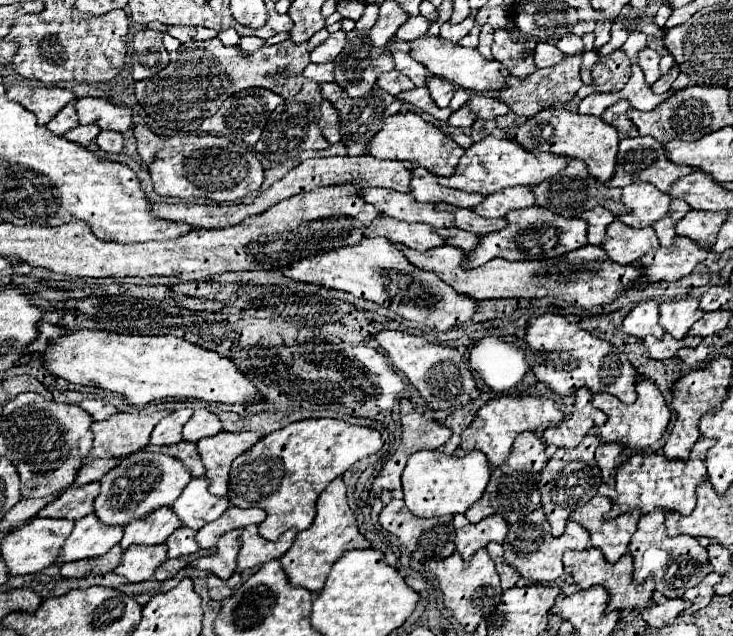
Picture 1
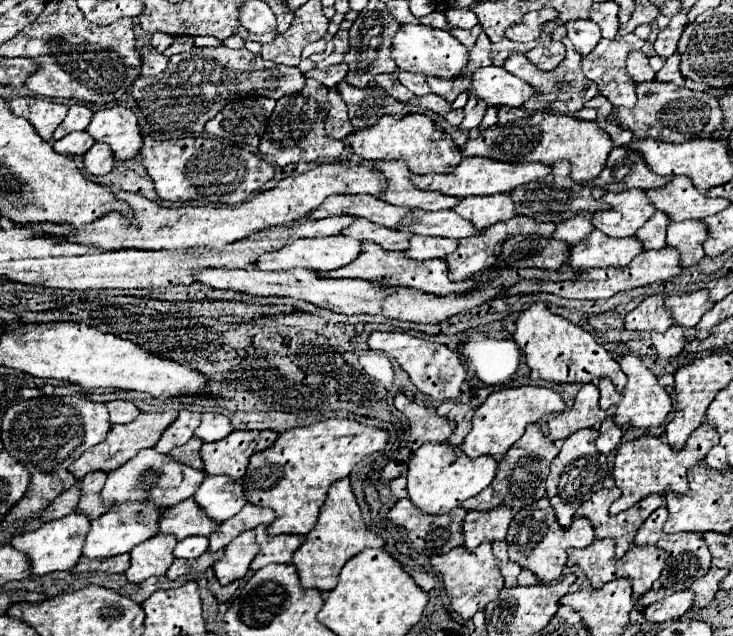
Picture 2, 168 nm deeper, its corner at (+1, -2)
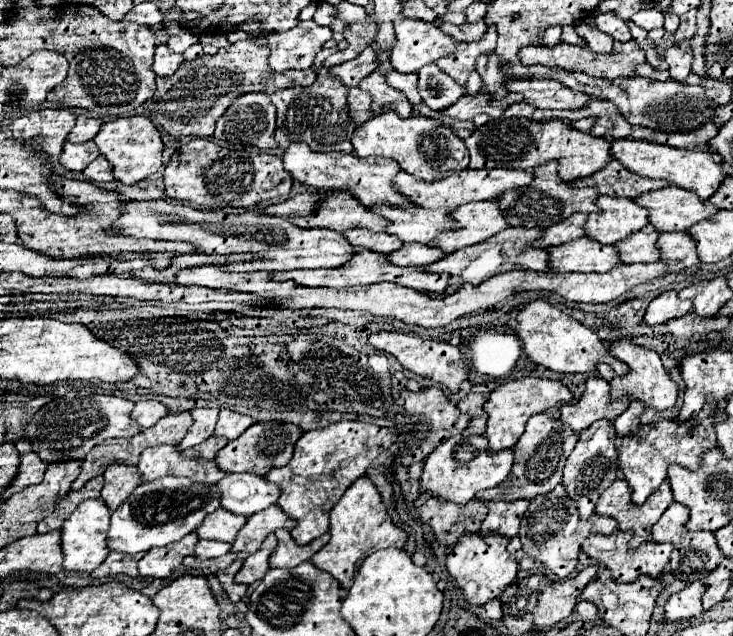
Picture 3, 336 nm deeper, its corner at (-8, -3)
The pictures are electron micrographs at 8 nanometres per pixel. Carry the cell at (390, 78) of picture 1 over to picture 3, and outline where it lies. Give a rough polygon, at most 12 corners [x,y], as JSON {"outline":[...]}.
{"outline":[[390,71],[386,83],[400,89],[412,105],[422,103],[416,73]]}

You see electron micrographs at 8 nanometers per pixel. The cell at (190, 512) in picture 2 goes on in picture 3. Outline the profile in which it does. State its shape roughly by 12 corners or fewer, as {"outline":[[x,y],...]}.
{"outline":[[218,507],[196,529],[198,539],[232,541],[244,515]]}

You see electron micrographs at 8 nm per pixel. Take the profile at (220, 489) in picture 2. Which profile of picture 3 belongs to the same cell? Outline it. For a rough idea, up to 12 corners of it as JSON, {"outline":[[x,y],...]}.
{"outline":[[254,473],[218,481],[220,503],[254,515],[278,501],[278,487]]}

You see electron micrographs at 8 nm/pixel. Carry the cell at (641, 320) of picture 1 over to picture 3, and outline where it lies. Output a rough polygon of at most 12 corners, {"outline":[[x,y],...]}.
{"outline":[[664,291],[648,305],[646,325],[666,323],[692,311],[676,291]]}

